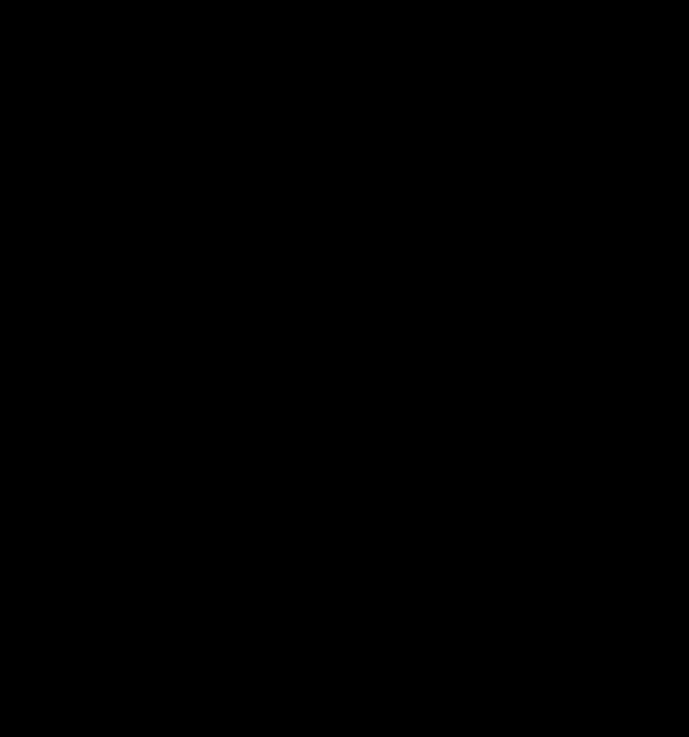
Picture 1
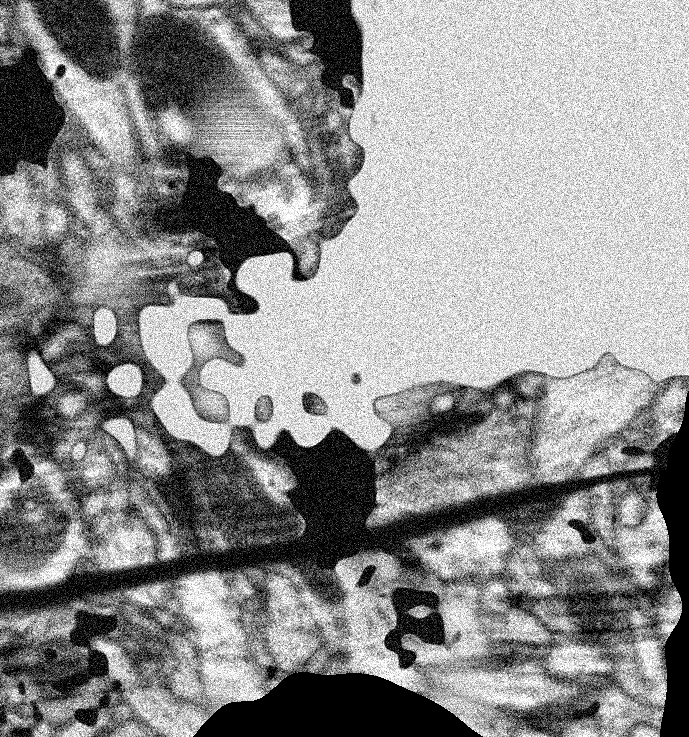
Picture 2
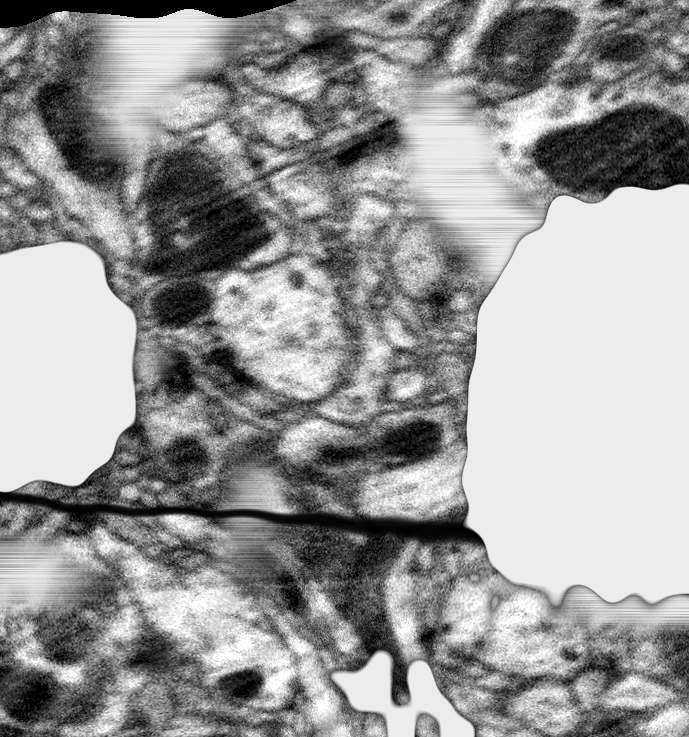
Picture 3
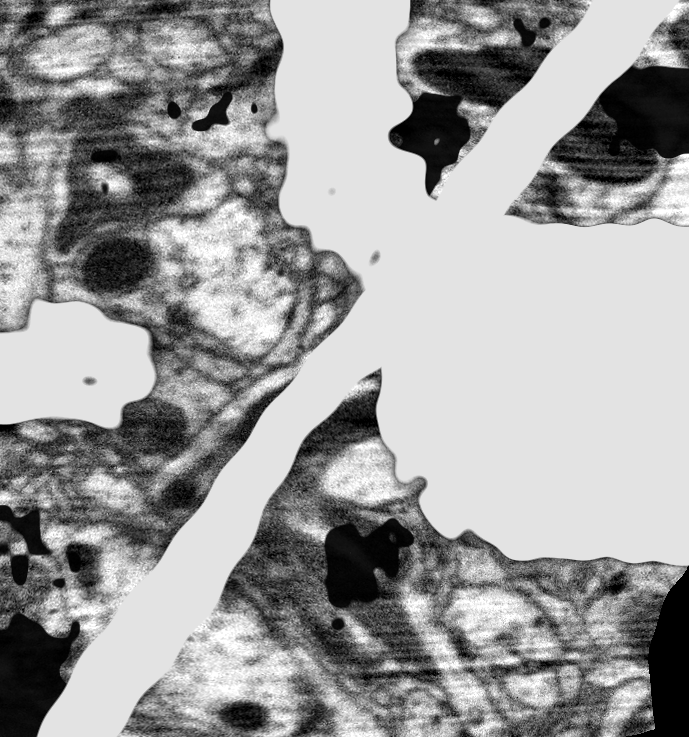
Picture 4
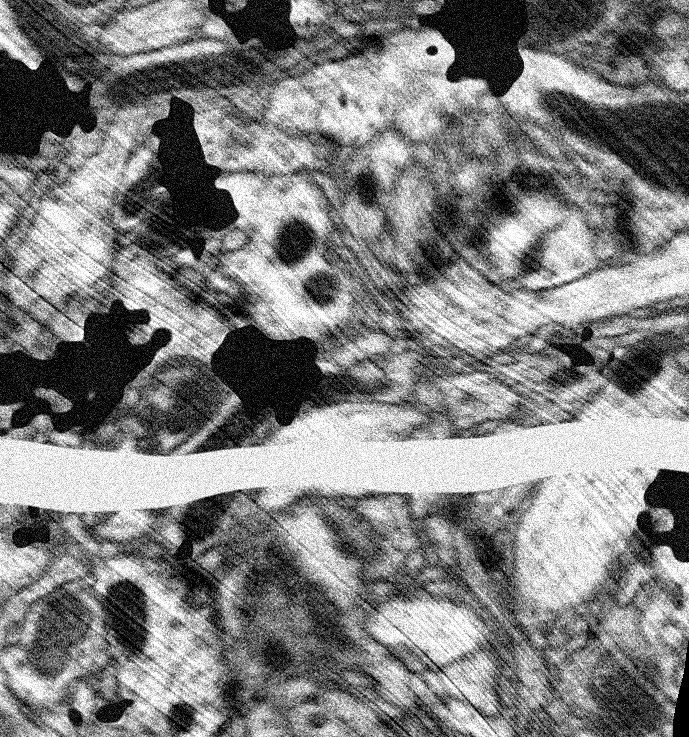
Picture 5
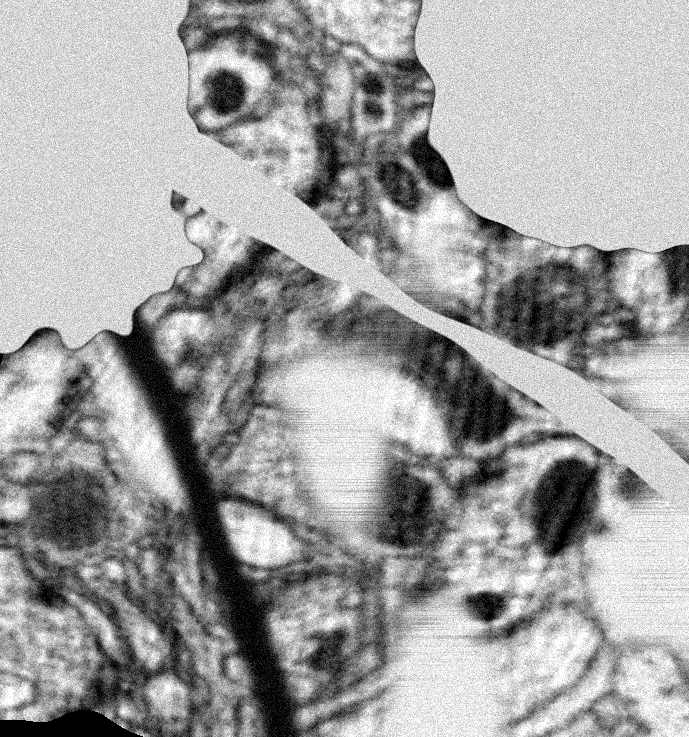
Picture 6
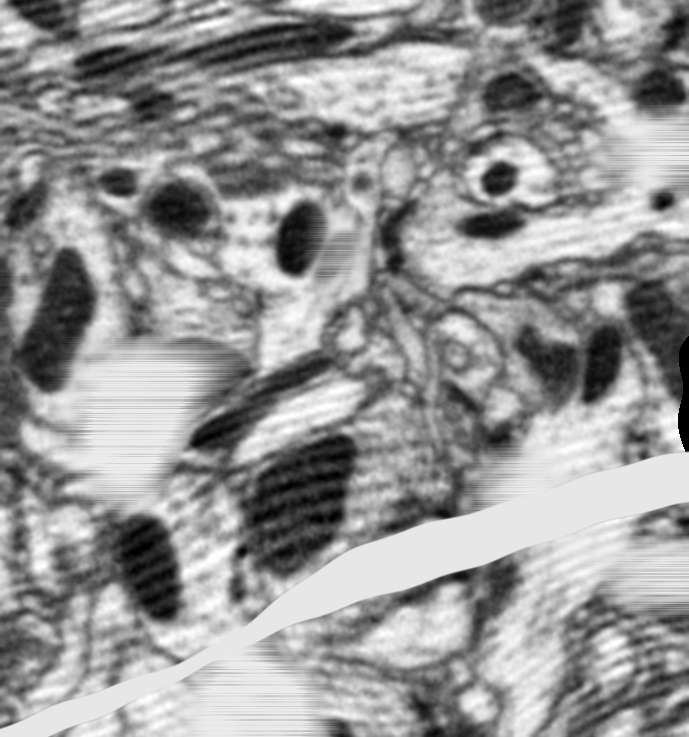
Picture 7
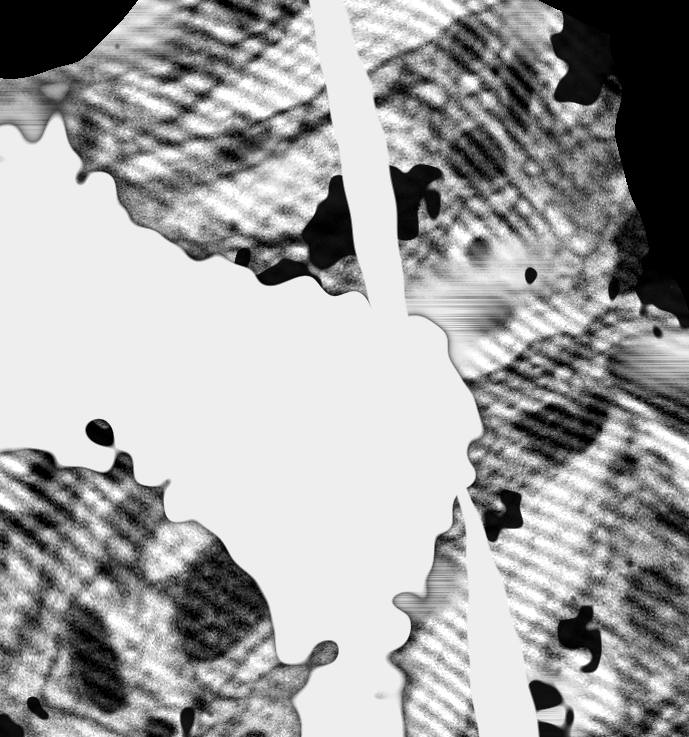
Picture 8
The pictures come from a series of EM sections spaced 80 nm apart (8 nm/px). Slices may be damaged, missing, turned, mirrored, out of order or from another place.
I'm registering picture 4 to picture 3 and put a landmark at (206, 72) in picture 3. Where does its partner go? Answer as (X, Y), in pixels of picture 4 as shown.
(102, 10)

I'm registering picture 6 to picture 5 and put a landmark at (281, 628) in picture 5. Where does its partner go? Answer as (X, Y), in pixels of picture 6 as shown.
(366, 548)

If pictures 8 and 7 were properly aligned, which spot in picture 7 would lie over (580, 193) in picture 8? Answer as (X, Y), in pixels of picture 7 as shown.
(627, 120)

